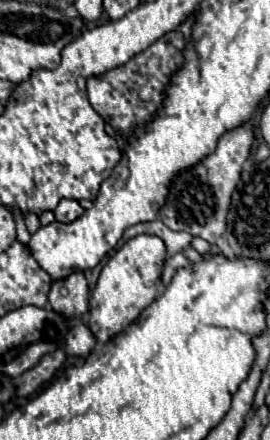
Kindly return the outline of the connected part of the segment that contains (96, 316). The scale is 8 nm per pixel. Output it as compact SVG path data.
M139 234L127 240L109 258L91 294L89 330L93 330L97 342L105 344L109 338L119 334L141 314L141 310L145 310L157 298L161 286L163 262L165 262L165 242L159 236L151 236L151 234Z

